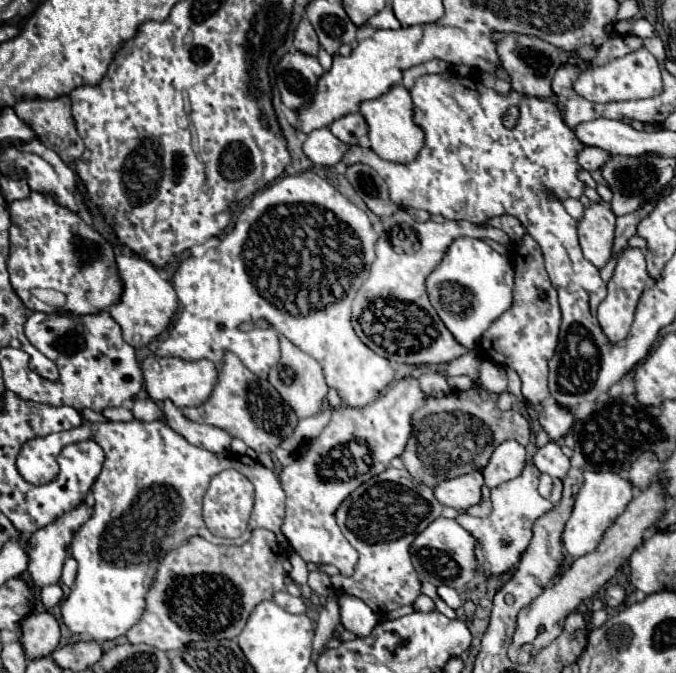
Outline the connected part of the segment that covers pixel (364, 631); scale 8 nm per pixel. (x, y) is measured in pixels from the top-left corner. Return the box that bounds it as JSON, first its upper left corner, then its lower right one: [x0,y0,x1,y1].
[340,595,380,637]

